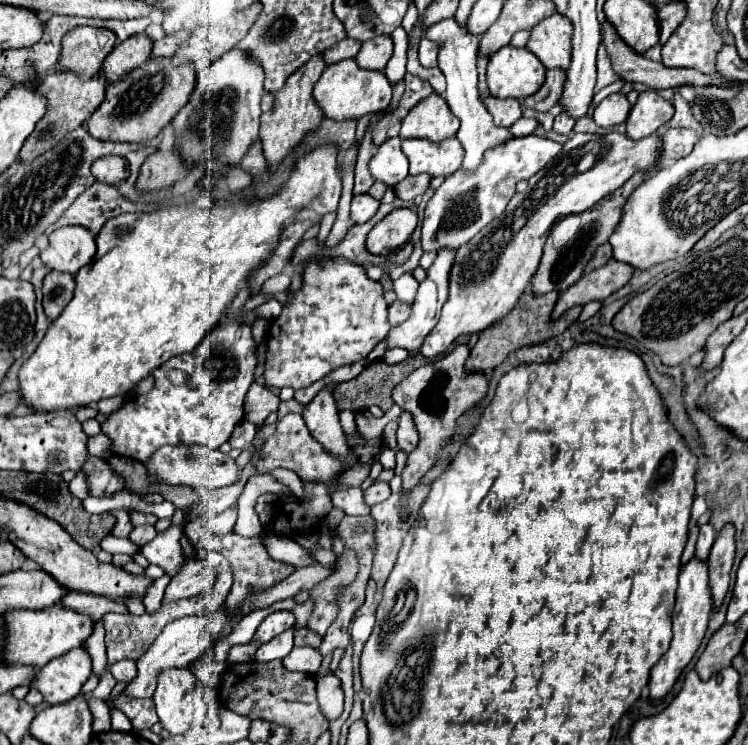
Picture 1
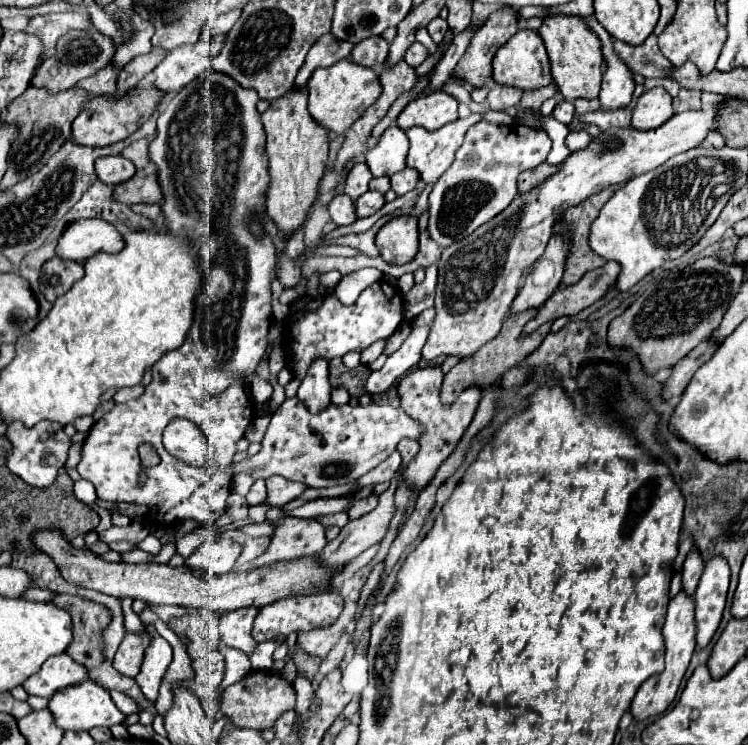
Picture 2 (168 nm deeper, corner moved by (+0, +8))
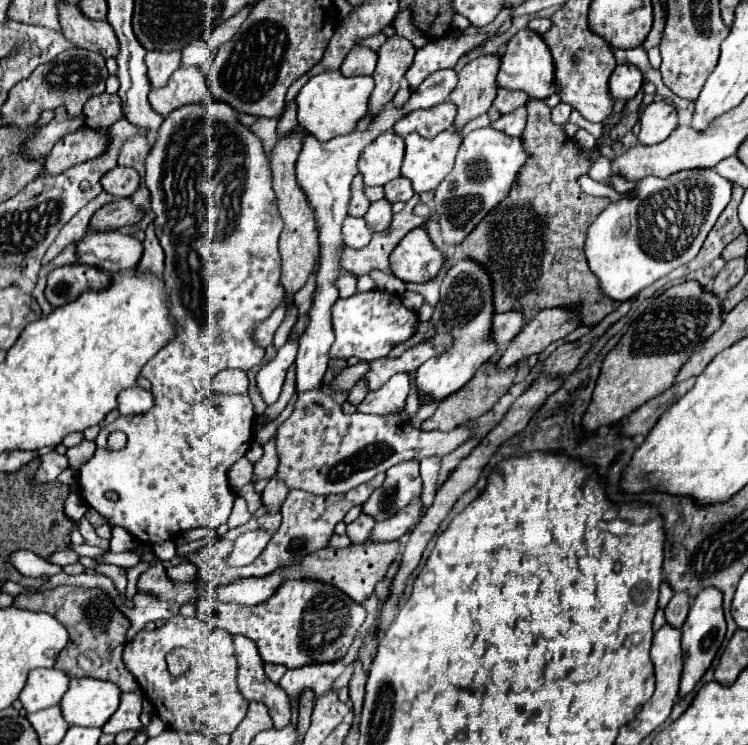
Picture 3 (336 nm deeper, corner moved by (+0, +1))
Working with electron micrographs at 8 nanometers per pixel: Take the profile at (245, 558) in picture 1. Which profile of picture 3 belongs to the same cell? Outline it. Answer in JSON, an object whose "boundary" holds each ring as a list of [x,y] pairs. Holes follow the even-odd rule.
{"boundary":[[[233,635],[237,655],[237,685],[247,701],[263,701],[271,713],[275,729],[289,725],[289,697],[263,671],[263,661],[249,637]]]}

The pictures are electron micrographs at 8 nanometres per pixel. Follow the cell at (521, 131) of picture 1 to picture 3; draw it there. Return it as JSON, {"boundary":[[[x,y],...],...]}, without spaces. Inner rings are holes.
{"boundary":[[[685,169],[667,179],[645,177],[639,181],[639,185],[635,185],[635,195],[631,195],[629,191],[617,193],[613,188],[596,182],[589,175],[581,176],[578,184],[586,194],[611,199],[607,209],[591,223],[587,231],[585,255],[591,271],[599,277],[603,293],[615,301],[627,301],[635,297],[641,289],[649,287],[657,279],[669,275],[673,269],[687,265],[691,259],[695,259],[705,237],[727,207],[727,201],[731,201],[731,181],[715,173],[715,169]]]}

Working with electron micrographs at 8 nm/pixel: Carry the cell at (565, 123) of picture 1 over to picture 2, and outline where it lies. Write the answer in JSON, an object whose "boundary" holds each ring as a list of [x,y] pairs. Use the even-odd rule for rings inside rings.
{"boundary":[[[559,100],[559,104],[553,110],[553,118],[563,124],[571,124],[575,118],[573,114],[575,114],[575,108],[573,108],[573,102],[569,102],[569,100]]]}

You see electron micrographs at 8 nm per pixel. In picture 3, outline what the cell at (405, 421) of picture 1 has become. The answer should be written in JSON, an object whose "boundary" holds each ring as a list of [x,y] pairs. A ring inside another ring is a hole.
{"boundary":[[[401,461],[399,465],[387,469],[383,489],[375,489],[375,493],[363,503],[363,513],[375,517],[377,521],[387,519],[409,505],[409,501],[417,499],[421,489],[419,461]]]}

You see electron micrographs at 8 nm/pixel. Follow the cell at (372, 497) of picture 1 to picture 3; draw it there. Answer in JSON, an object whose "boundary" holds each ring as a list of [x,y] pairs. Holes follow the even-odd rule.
{"boundary":[[[363,513],[363,515],[359,515],[355,521],[351,521],[347,525],[347,535],[349,535],[349,539],[353,543],[365,543],[369,539],[369,533],[371,533],[373,525],[375,525],[375,519],[373,517],[367,517]]]}

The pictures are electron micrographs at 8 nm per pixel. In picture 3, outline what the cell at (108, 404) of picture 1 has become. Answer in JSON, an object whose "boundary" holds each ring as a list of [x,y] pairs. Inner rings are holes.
{"boundary":[[[131,387],[117,397],[117,403],[121,415],[135,415],[135,413],[149,411],[153,407],[153,397],[151,391],[145,391],[141,387]]]}

